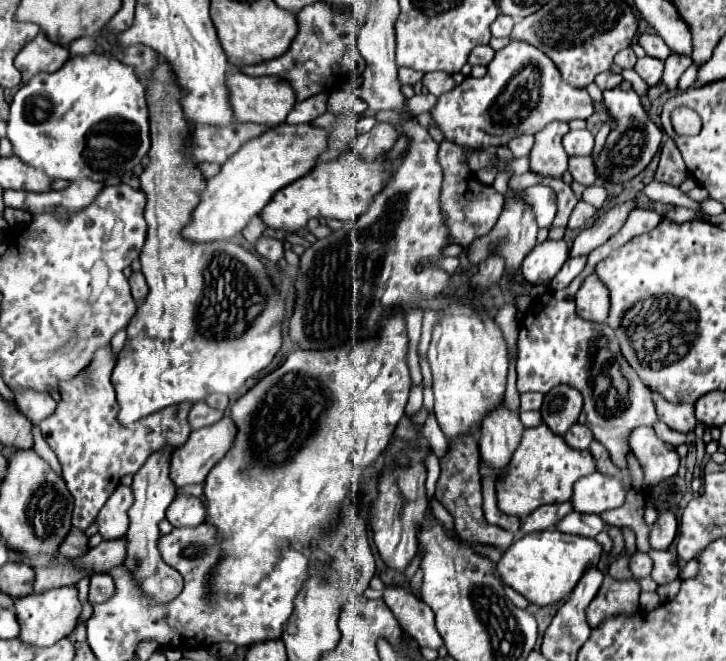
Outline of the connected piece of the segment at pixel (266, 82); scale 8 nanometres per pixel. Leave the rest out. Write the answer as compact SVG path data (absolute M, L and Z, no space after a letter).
M232 71L232 73L228 73L226 83L228 83L230 95L232 95L234 115L242 123L276 127L286 121L288 113L296 105L296 91L292 91L292 85L280 77L248 77L240 71Z

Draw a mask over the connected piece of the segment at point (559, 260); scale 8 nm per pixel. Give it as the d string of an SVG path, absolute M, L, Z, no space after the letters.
M544 241L536 245L522 263L522 275L530 285L546 285L556 277L564 261L568 259L568 247L560 241Z

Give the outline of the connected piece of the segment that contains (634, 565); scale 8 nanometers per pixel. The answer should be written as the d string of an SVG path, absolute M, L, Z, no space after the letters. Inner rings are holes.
M636 551L636 553L630 557L628 567L630 567L630 571L632 571L632 577L640 579L640 577L648 577L648 575L650 575L650 571L652 571L652 561L650 561L648 553Z

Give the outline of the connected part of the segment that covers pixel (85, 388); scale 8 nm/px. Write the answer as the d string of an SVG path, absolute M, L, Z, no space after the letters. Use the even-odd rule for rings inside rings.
M110 347L96 351L96 357L90 367L86 367L76 379L62 383L62 399L58 401L56 411L40 423L42 435L48 441L50 449L56 453L62 465L62 477L76 501L72 525L80 531L86 531L96 521L98 511L120 485L120 479L124 475L134 475L136 471L140 471L140 467L152 453L164 447L176 449L184 445L192 431L186 421L188 411L192 407L190 403L166 407L164 411L150 415L150 423L136 423L134 433L122 427L116 421L118 401L110 383L112 369L114 359Z

